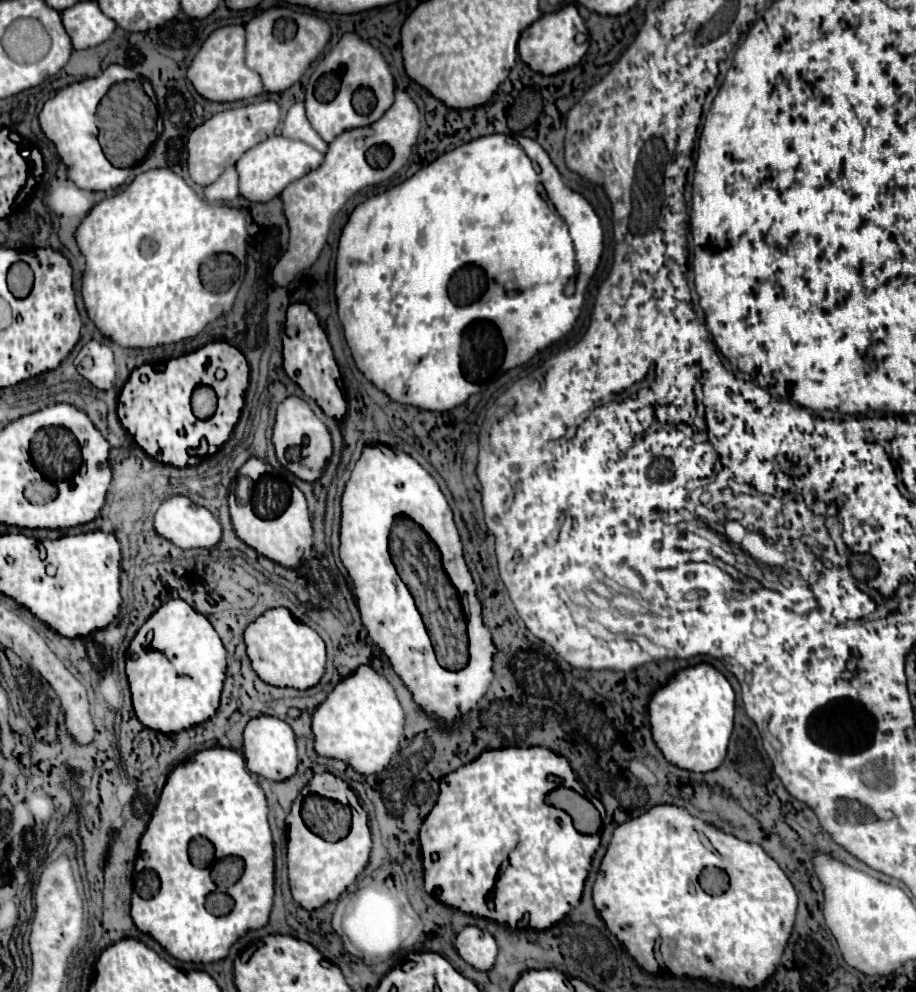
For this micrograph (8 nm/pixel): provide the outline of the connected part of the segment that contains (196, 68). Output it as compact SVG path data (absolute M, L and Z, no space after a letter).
M224 26L214 30L194 56L186 78L198 88L200 96L212 102L236 102L258 96L264 90L260 76L244 64L244 26Z

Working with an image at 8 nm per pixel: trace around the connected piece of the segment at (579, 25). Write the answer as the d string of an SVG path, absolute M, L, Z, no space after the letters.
M564 6L558 12L544 14L540 20L530 24L518 40L518 54L520 58L536 72L550 76L558 74L570 66L576 66L588 50L588 30L584 20L580 18L574 6Z

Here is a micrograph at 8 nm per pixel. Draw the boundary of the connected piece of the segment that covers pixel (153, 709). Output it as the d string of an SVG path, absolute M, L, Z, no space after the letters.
M171 598L156 610L130 642L130 654L126 658L126 674L128 674L128 682L130 682L134 712L146 728L162 732L162 734L182 732L186 728L198 726L198 724L206 722L208 718L212 718L218 708L218 702L220 702L220 692L222 692L224 672L226 672L224 646L220 642L216 630L206 620L206 616L198 614L188 604L184 606L184 602L182 604L180 602L182 602L180 598Z

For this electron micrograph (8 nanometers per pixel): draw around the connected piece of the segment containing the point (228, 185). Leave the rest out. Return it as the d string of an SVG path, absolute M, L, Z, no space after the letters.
M230 166L228 170L224 170L224 174L210 186L206 186L206 200L208 202L222 202L222 200L234 200L238 198L238 174L236 168Z

